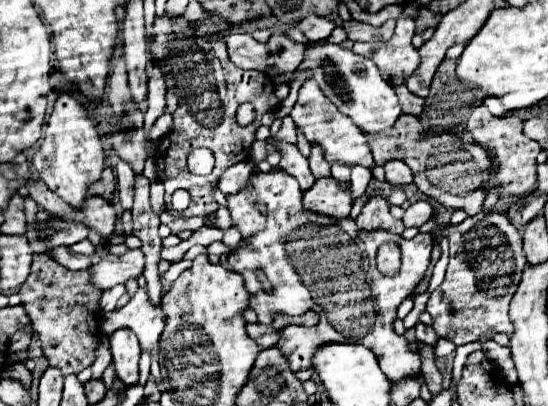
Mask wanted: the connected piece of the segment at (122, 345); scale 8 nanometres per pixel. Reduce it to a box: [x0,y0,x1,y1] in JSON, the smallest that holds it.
[109,328,141,386]

